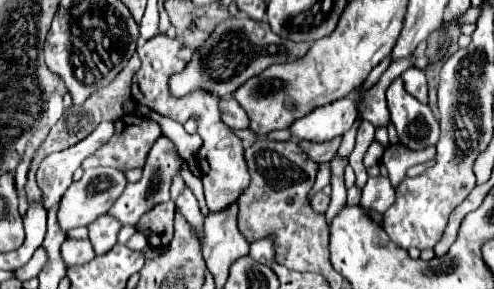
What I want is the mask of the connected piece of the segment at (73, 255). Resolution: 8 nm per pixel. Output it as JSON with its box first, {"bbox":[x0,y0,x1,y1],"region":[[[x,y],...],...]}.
{"bbox":[61,238,95,266],"region":[[[67,238],[61,246],[61,256],[67,266],[73,266],[73,264],[91,262],[95,258],[95,252],[93,252],[93,246],[87,238],[83,238],[83,240]]]}

